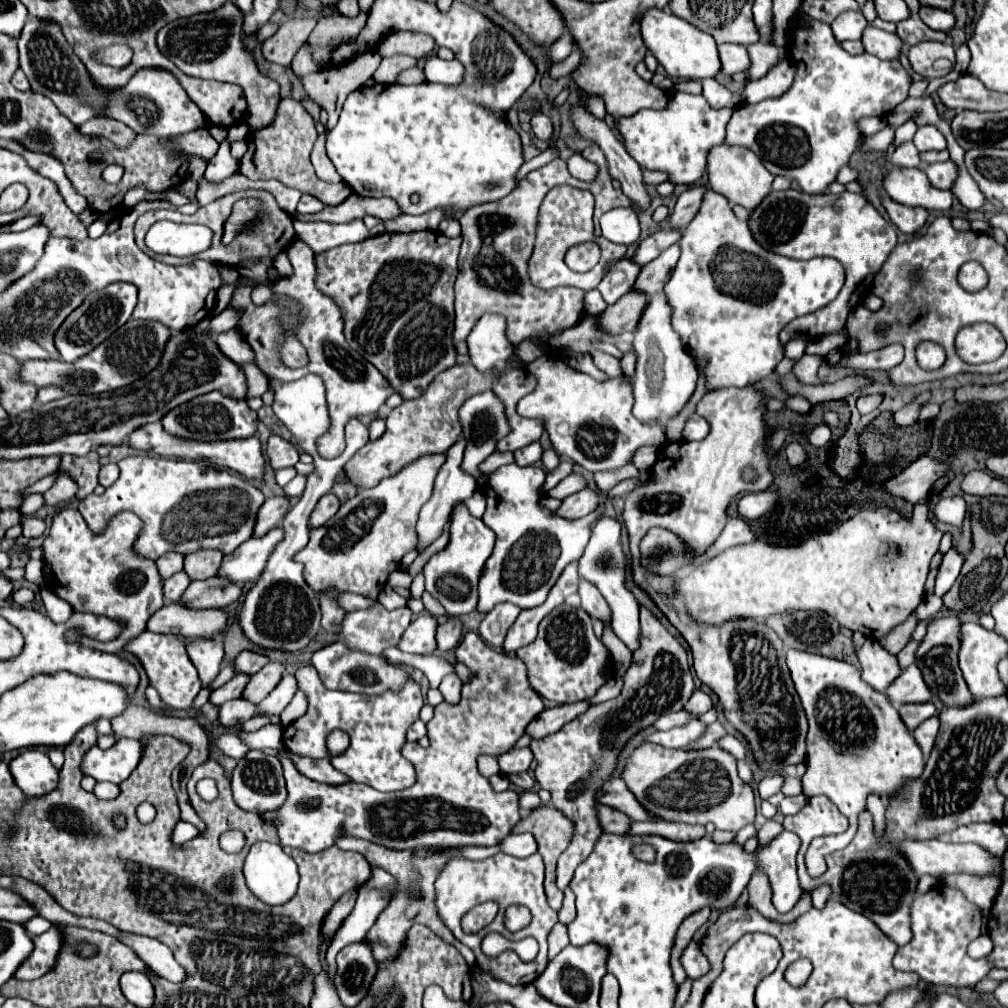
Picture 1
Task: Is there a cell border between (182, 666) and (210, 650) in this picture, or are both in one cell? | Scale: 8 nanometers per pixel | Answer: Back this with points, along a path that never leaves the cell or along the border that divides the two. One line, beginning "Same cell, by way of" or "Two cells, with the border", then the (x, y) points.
Two cells, with the border (188, 643), (186, 651), (190, 656), (190, 661), (192, 661), (197, 669), (199, 680), (201, 681), (201, 690), (194, 700), (192, 708)

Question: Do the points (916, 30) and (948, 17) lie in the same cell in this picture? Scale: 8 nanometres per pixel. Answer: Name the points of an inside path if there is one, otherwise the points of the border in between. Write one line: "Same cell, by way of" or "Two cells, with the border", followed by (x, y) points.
Two cells, with the border (919, 18), (924, 23), (926, 23), (926, 25), (928, 25), (930, 29), (933, 29), (934, 31), (943, 31), (944, 33), (947, 33), (949, 35)

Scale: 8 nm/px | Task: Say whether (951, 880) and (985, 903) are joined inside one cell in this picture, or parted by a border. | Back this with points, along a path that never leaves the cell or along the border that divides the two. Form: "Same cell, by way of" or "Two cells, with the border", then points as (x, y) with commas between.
Same cell, by way of (971, 888)

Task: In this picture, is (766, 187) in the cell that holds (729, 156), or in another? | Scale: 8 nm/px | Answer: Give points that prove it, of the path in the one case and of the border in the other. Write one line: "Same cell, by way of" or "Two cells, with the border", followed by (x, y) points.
Same cell, by way of (746, 178)

